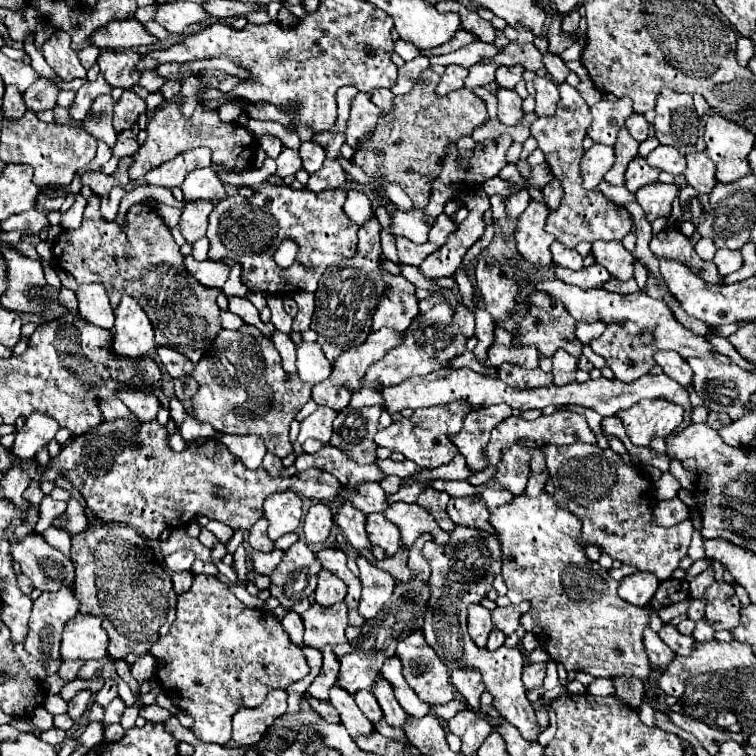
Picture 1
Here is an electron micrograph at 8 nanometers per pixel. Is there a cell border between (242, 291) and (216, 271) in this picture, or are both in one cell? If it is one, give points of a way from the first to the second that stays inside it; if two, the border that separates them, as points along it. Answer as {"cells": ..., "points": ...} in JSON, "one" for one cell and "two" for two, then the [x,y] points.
{"cells":"two","points":[[221,289],[224,287],[224,284],[228,281],[231,270],[231,266],[225,261]]}

